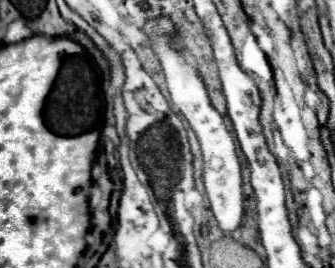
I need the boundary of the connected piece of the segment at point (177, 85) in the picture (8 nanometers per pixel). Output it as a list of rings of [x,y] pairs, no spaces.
[[[146,22],[146,32],[150,34],[152,48],[162,62],[162,70],[166,74],[166,82],[170,90],[170,100],[178,108],[178,112],[188,120],[188,124],[196,132],[198,142],[202,146],[202,156],[204,156],[202,180],[204,180],[206,196],[210,200],[210,210],[216,218],[218,228],[224,234],[232,234],[242,224],[242,178],[240,178],[240,164],[238,164],[236,144],[232,140],[232,134],[226,130],[222,116],[212,108],[202,80],[196,76],[196,68],[192,68],[182,54],[174,54],[174,46],[170,42],[164,42],[164,34],[174,34],[172,24]]]

